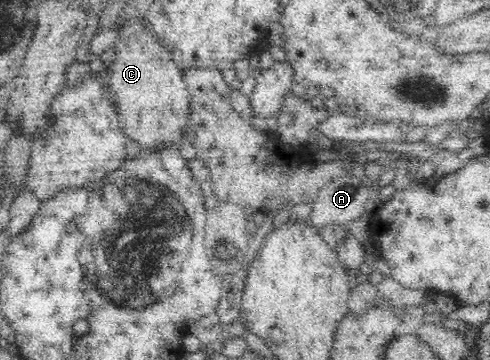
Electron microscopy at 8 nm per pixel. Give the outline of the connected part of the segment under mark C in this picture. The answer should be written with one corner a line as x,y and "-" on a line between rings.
129,19
118,27
115,60
108,65
109,88
118,110
122,131
143,149
159,145
180,146
183,132
188,131
191,98
184,83
183,71
171,53
155,37
147,19

